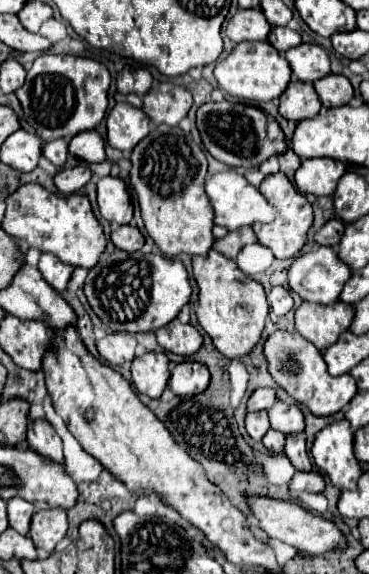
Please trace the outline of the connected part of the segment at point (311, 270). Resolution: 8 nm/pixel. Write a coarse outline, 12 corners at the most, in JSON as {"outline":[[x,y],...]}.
{"outline":[[336,249],[294,259],[288,289],[302,301],[338,301],[352,271]]}

